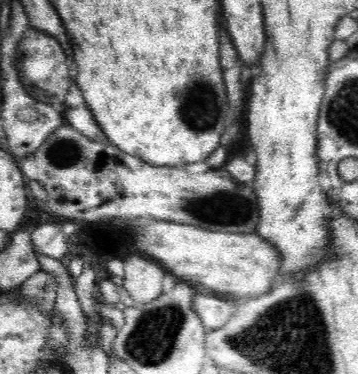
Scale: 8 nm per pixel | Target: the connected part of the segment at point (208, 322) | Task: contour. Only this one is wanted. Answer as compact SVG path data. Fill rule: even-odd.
M196 293L192 308L199 315L206 333L213 329L220 329L229 323L230 317L232 317L232 309L228 304L228 299L219 295L208 296Z

